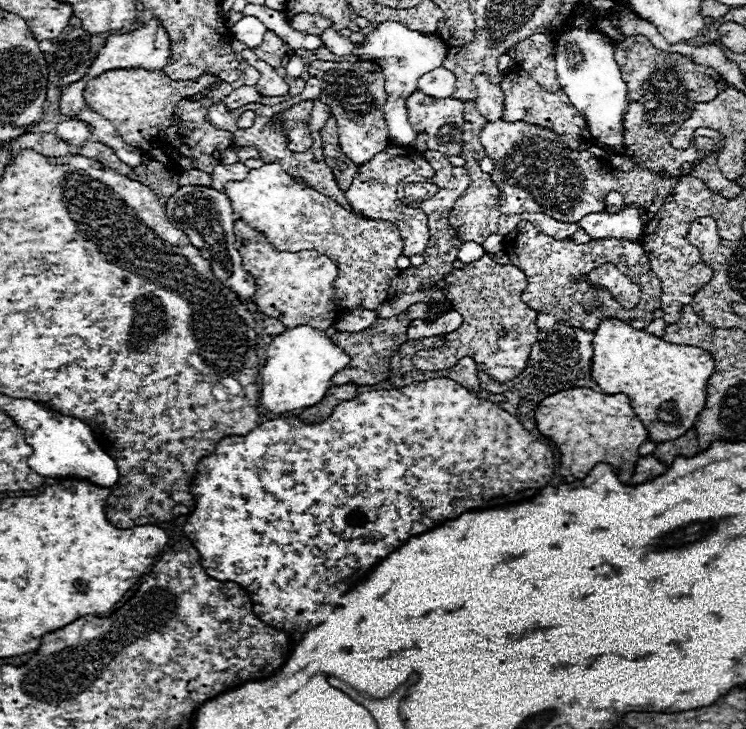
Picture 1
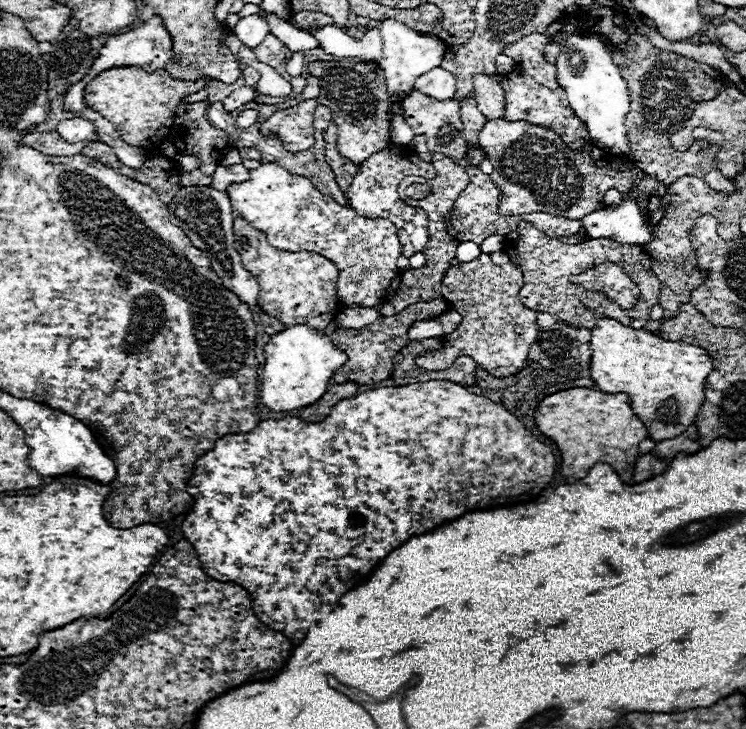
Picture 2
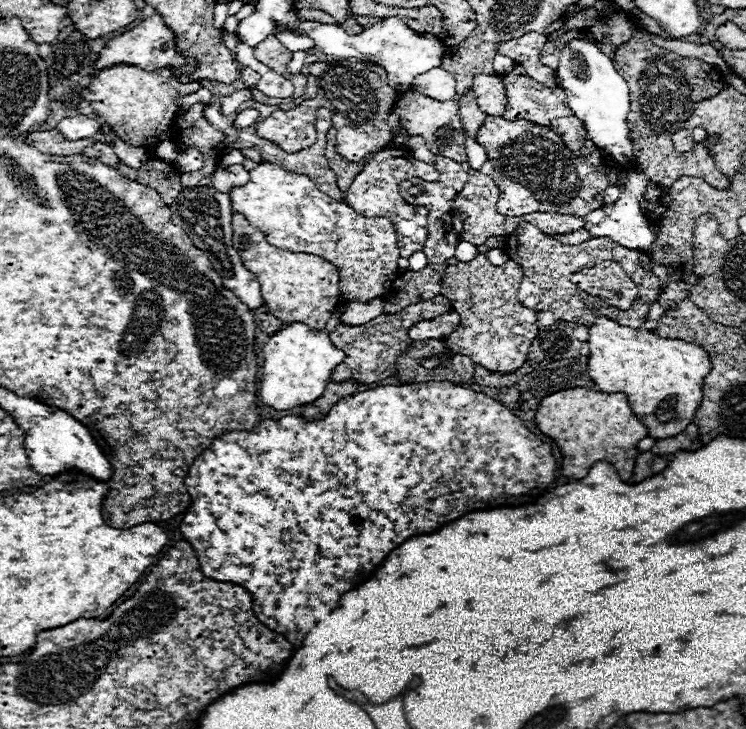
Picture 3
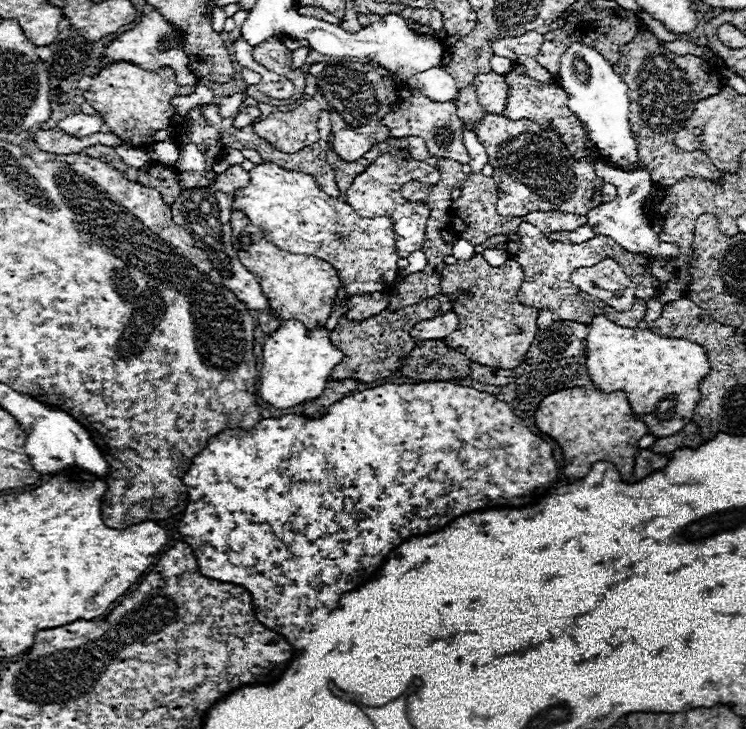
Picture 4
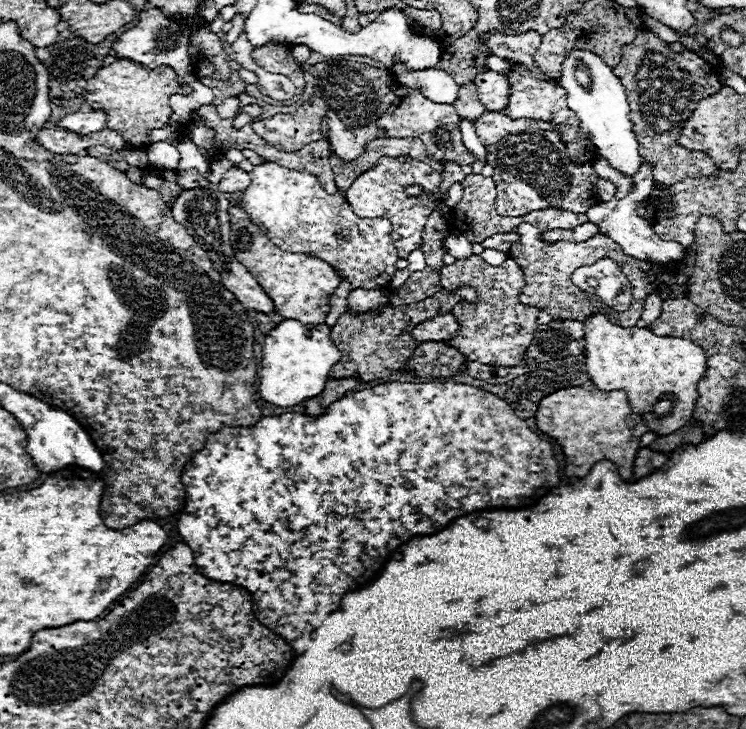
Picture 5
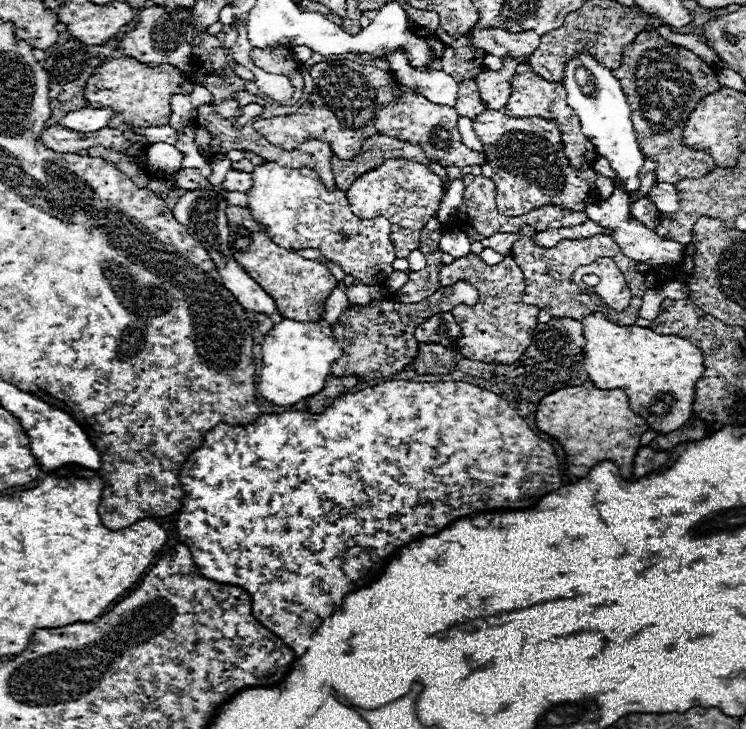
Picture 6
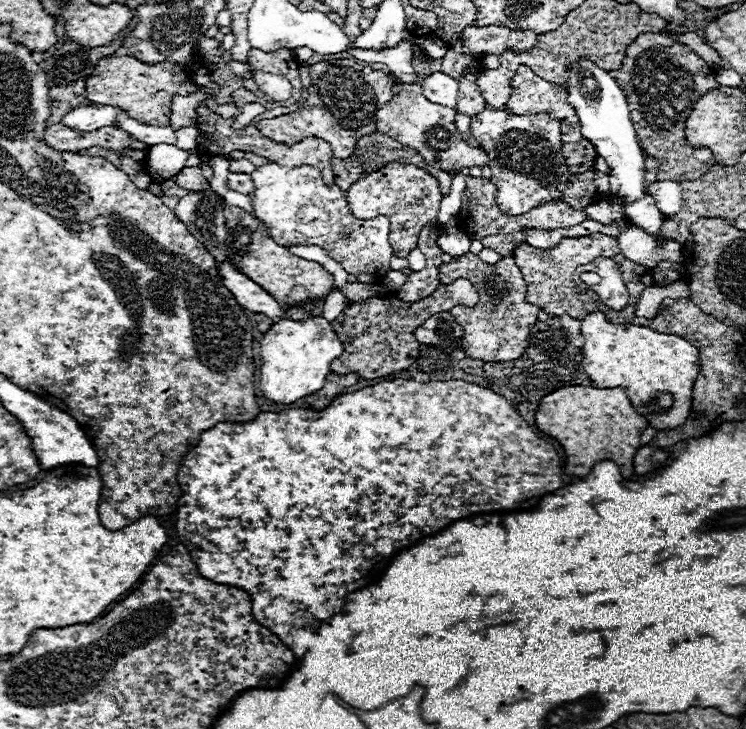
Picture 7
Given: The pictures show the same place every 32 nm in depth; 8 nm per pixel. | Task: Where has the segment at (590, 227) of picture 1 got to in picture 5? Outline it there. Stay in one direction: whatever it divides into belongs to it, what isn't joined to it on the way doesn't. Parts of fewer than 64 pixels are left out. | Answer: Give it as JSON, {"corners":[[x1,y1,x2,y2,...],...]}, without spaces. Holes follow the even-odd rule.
{"corners":[[598,158,594,162,594,170,600,178,604,180,610,180,614,186,616,186,616,196,610,200,610,202,600,202,600,206,592,206,586,216,588,216,588,222,596,224,600,228,602,234,608,234,614,238,614,242,618,242,618,246,634,256,634,258,640,258,640,260,648,260,648,262,670,262,670,260,680,260,684,254,682,254,682,246,676,244,676,242,664,242,658,238,658,234,650,228,650,224,638,216,638,204,644,202,650,192,654,190,654,178,650,174,650,166,648,164,642,164,640,170,633,176,622,175,619,171,612,168,604,158]]}

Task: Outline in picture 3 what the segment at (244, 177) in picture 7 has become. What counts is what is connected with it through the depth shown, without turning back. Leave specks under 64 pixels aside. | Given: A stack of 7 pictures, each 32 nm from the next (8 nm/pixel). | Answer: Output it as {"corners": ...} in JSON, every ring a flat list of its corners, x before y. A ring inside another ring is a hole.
{"corners":[[234,164,222,170,216,170,212,174,212,186,216,186,216,190,230,190,232,186,242,186,244,182,248,182,248,170,242,164]]}

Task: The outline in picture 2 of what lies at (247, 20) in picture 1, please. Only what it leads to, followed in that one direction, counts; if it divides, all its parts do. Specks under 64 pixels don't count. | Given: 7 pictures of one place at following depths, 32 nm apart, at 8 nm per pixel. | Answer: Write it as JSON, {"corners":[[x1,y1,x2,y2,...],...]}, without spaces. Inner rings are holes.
{"corners":[[246,16,246,18,240,18,238,24,232,28,232,34,246,46,254,48,258,46,264,36,270,32,268,24,260,18,260,16]]}

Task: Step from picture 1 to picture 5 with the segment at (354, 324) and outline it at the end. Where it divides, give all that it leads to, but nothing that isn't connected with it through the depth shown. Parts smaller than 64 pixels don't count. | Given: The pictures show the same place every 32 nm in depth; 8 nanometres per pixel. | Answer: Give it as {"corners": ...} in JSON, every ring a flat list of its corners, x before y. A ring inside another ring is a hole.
{"corners":[[358,288,350,292,350,312,362,314,370,310,379,310,389,302,388,296,382,290]]}

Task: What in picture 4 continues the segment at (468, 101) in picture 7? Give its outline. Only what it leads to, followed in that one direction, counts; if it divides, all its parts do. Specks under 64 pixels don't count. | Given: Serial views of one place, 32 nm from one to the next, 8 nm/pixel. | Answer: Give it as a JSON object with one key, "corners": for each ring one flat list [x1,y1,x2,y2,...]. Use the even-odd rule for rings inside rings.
{"corners":[[470,85,460,90,455,104,457,107,457,114,462,118,462,122,474,130,476,124,484,118,484,110,482,110,480,104,478,104,474,86]]}

